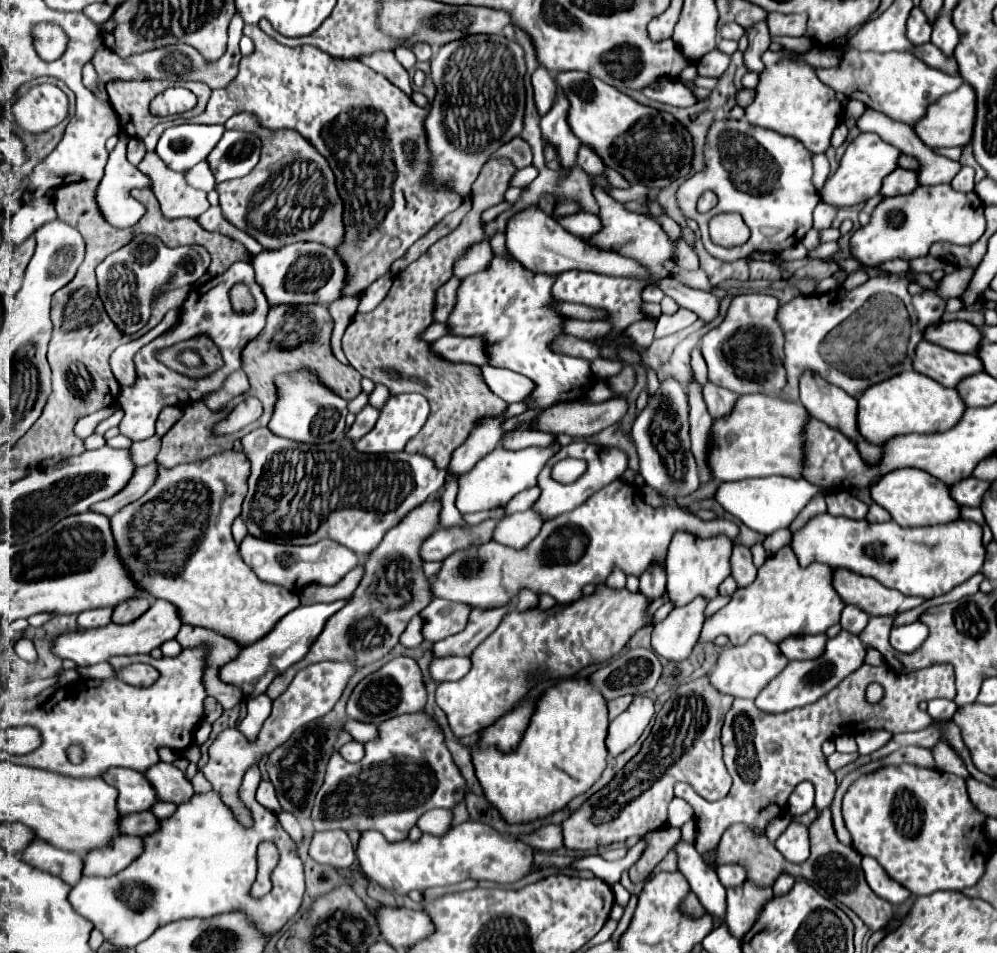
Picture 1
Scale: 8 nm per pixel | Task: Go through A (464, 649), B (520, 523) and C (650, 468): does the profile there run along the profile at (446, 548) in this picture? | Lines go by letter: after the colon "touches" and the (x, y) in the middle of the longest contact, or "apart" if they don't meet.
A: apart
B: touches (493, 529)
C: apart

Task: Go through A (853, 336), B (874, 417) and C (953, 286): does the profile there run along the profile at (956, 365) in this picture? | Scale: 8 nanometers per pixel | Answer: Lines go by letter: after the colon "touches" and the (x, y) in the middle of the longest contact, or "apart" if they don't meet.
A: touches (913, 354)
B: touches (932, 379)
C: apart

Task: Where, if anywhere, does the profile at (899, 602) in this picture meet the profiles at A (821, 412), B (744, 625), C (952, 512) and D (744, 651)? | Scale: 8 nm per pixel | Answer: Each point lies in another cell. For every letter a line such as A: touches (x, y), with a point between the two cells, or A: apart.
A: apart
B: touches (834, 589)
C: apart
D: apart

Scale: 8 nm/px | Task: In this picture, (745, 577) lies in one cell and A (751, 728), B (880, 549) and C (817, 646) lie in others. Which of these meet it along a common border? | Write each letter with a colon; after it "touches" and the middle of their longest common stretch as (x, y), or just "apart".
A: apart
B: apart
C: apart

